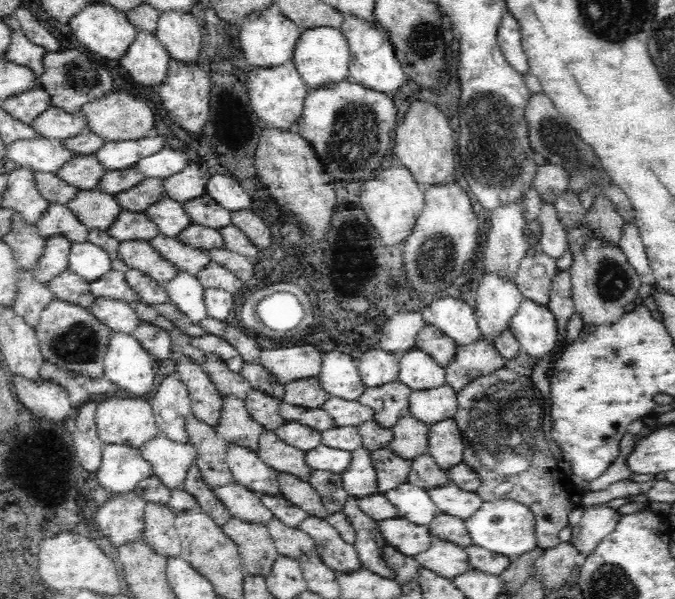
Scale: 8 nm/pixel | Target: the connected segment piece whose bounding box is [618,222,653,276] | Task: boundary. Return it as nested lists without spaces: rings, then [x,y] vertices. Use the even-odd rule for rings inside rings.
[[[634,222],[622,226],[622,236],[618,245],[625,253],[628,262],[640,276],[652,272],[650,261],[647,259],[643,240]]]

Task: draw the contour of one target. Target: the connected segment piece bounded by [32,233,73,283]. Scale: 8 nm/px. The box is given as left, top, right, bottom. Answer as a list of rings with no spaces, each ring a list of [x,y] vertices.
[[[55,233],[46,239],[42,256],[32,268],[38,281],[50,282],[67,269],[72,243],[69,237],[62,236],[61,233]]]

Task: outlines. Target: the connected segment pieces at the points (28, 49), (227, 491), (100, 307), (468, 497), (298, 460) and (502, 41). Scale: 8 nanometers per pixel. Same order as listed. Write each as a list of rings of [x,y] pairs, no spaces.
[[[6,16],[3,20],[10,26],[12,36],[9,48],[2,58],[13,61],[14,64],[26,65],[26,68],[32,69],[39,77],[45,70],[43,60],[48,49],[30,41],[26,34],[22,33],[21,24],[16,17]]]
[[[228,481],[224,485],[212,488],[214,494],[224,503],[231,517],[244,521],[258,521],[267,524],[272,520],[273,512],[261,503],[260,494],[248,489],[237,481]]]
[[[98,296],[88,309],[112,331],[133,334],[141,322],[129,301],[114,297]]]
[[[451,481],[448,485],[431,488],[429,497],[434,502],[438,513],[458,516],[462,520],[474,515],[483,504],[482,498],[476,492],[466,492]]]
[[[263,428],[259,438],[260,461],[280,472],[293,473],[308,482],[312,469],[306,465],[306,452],[288,445],[273,429]]]
[[[507,10],[503,13],[502,21],[499,22],[497,41],[509,64],[520,74],[528,74],[529,66],[525,49],[521,45],[521,26],[512,12]]]

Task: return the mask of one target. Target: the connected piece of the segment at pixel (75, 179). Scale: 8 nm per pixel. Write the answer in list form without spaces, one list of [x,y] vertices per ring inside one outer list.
[[[86,155],[69,158],[55,173],[80,190],[92,191],[106,171],[105,165],[96,156]]]

